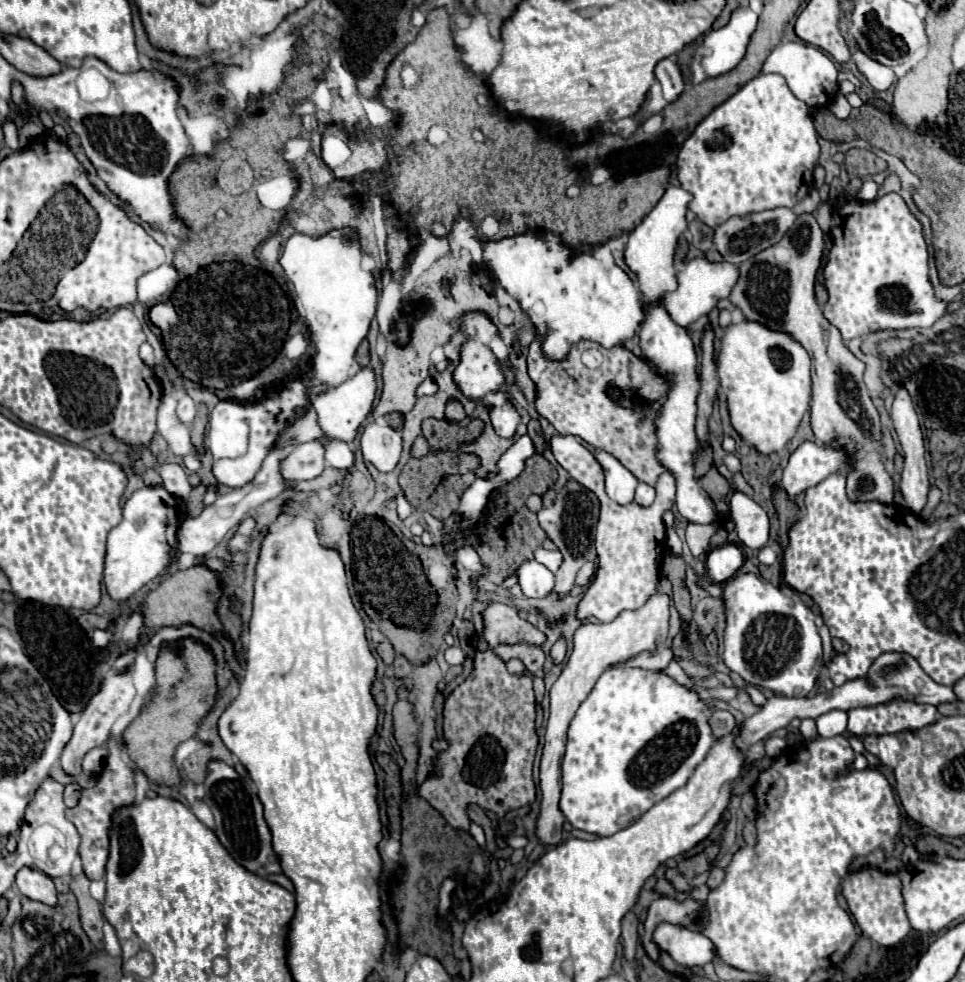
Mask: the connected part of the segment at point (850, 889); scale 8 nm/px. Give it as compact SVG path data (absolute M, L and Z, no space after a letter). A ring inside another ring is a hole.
M873 866L851 872L843 880L843 894L859 928L879 946L895 946L909 934L909 920L901 906L901 880L897 874L885 874Z

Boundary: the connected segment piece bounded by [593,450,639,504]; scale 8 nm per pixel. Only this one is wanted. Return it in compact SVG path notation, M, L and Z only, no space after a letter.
M595 450L593 454L595 454L595 460L603 466L605 490L607 490L609 498L615 500L617 504L629 504L633 500L639 480L615 456L611 456L603 450Z

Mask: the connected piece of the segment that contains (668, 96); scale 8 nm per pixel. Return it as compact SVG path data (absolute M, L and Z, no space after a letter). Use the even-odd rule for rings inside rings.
M665 58L655 66L655 78L663 86L663 96L667 102L673 102L683 92L683 76L673 58Z

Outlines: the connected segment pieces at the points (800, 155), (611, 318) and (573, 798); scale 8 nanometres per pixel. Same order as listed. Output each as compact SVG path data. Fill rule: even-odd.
M759 74L751 82L747 82L735 96L731 96L723 106L715 108L715 112L701 122L701 130L695 130L685 140L677 158L677 178L681 186L693 194L689 210L693 210L701 222L715 228L731 216L745 216L753 212L771 210L777 206L793 208L809 192L809 186L813 186L813 168L817 164L817 158L817 132L813 126L811 110L807 112L807 104L799 100L795 94L791 94L783 76Z
M529 230L525 234L501 240L485 240L481 242L481 248L483 264L473 264L473 270L487 272L489 278L519 300L521 308L529 314L539 332L547 330L547 338L543 342L543 352L547 358L565 358L571 344L581 340L595 340L605 348L623 344L639 330L639 324L643 322L643 306L639 306L641 294L635 290L631 278L615 264L605 266L585 252L575 252L561 240L547 240L547 236L539 230Z
M605 670L569 726L559 806L571 826L597 836L611 836L635 824L639 814L645 814L655 802L681 788L713 746L715 738L709 724L713 712L715 708L709 706L697 690L679 684L661 670Z

